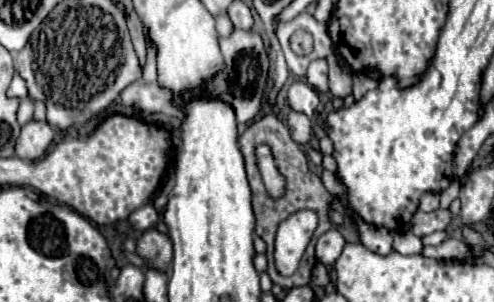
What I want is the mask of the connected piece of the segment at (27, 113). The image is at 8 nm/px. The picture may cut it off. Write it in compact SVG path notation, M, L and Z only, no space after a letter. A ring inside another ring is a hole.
M27 97L27 99L23 99L23 101L19 103L17 121L19 121L19 125L25 125L25 123L29 123L31 119L33 119L33 101Z

